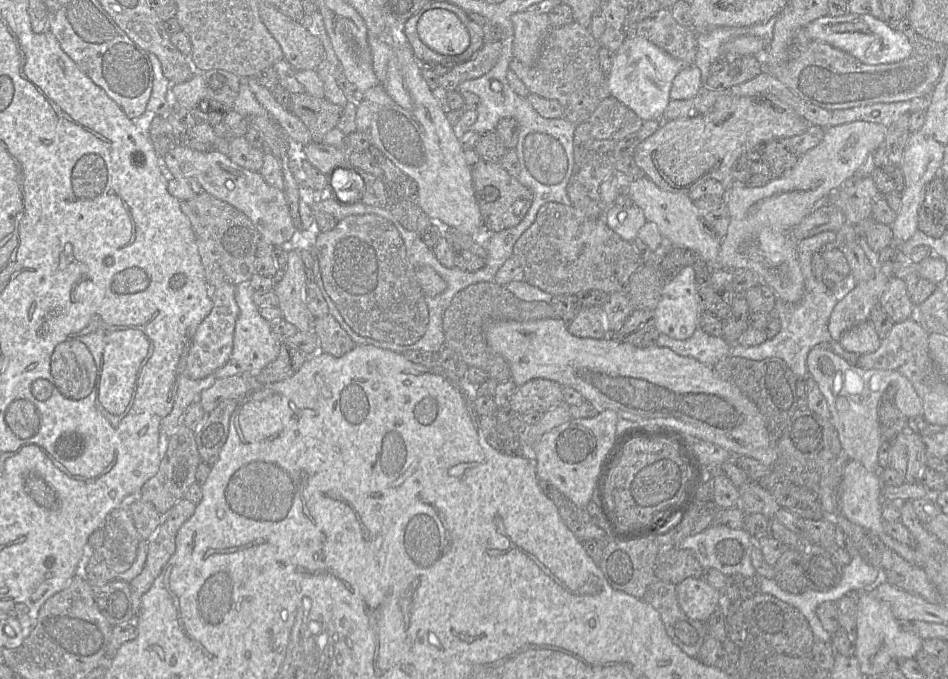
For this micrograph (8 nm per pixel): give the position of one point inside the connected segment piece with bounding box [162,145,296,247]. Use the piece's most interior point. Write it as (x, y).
(267, 207)

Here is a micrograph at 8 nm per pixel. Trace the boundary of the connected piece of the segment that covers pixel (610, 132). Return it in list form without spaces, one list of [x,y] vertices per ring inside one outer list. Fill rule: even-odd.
[[[614,97],[604,99],[588,120],[594,140],[618,142],[637,132],[643,120]]]

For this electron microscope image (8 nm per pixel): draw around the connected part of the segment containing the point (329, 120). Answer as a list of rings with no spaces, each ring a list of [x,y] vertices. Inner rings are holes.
[[[306,92],[291,95],[291,112],[306,125],[312,142],[324,142],[325,135],[337,126],[343,108]]]

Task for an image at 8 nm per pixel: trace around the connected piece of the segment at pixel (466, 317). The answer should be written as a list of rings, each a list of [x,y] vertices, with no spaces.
[[[477,282],[459,291],[443,314],[445,347],[456,352],[469,367],[485,371],[489,379],[497,383],[511,379],[511,372],[506,360],[494,352],[487,344],[484,327],[490,321],[513,320],[518,322],[533,321],[555,317],[549,303],[543,301],[524,301],[496,282]]]

